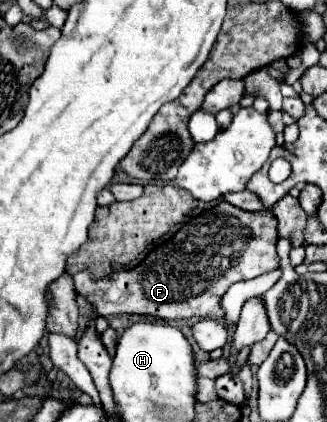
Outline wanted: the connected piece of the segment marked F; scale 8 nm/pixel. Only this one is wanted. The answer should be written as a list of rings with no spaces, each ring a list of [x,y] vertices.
[[[222,201],[214,209],[184,223],[170,241],[158,245],[138,267],[130,271],[116,269],[98,281],[92,281],[88,271],[80,271],[74,275],[74,289],[100,317],[146,315],[160,319],[222,319],[224,309],[220,299],[232,283],[254,279],[278,267],[276,241],[278,231],[272,209],[250,213]]]

